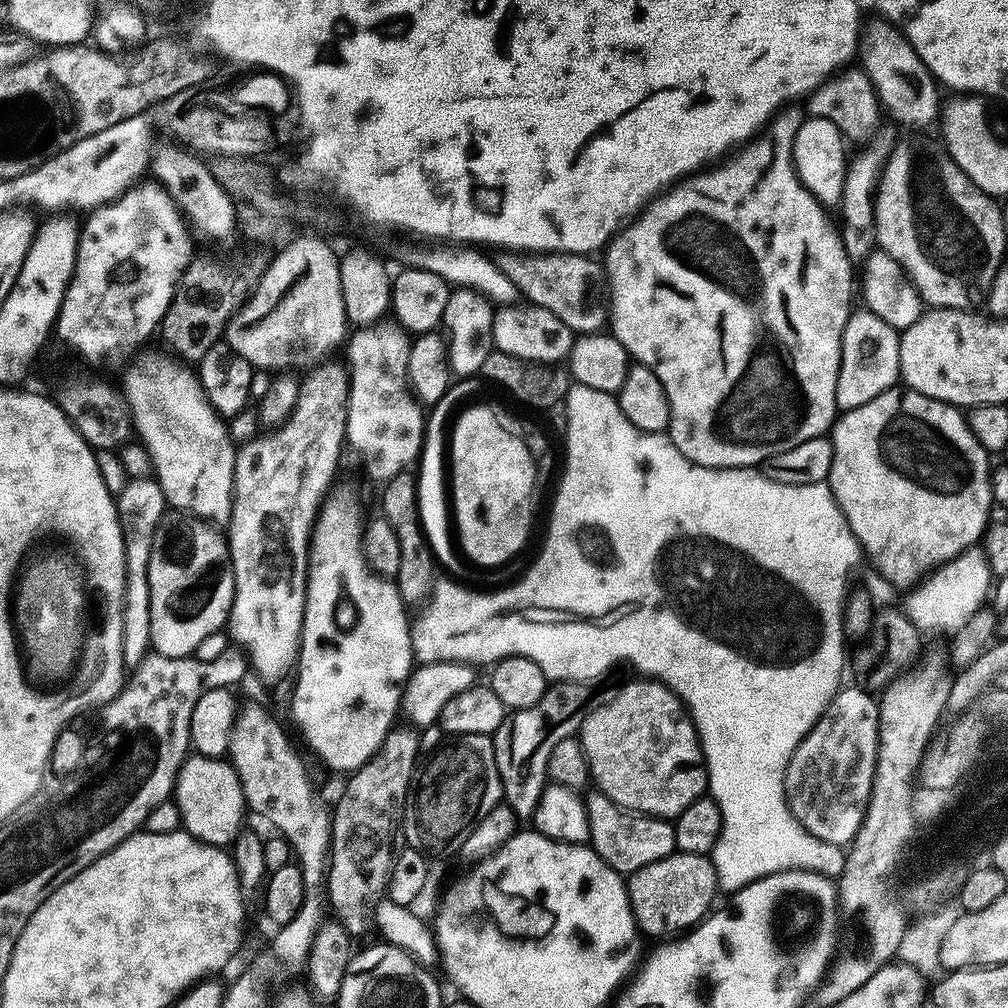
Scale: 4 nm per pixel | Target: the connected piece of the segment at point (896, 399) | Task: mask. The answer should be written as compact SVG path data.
M896 386L887 388L885 392L878 394L878 398L870 398L870 402L866 402L862 406L847 409L833 423L830 429L830 439L834 450L834 462L830 466L830 474L826 483L832 490L832 496L836 499L840 513L844 515L850 530L856 535L856 541L860 543L861 549L867 555L868 552L872 555L872 560L880 567L881 574L886 579L893 580L896 584L908 584L911 580L917 579L916 581L919 581L925 573L935 566L943 565L952 560L953 557L959 556L960 553L967 552L983 537L990 523L988 515L991 514L992 508L994 509L992 498L992 469L994 464L993 461L988 461L991 460L990 453L982 447L978 438L974 438L965 413L957 405L935 400L926 394L915 392L910 387L905 387L904 392L899 392L898 389L899 387Z

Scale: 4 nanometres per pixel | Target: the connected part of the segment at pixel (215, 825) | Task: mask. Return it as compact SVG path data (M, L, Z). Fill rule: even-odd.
M189 755L176 776L174 799L180 808L183 831L204 844L228 846L241 835L246 803L244 790L235 768L227 759L214 756Z

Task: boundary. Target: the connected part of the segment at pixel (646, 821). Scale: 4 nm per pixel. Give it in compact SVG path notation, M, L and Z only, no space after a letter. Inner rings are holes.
M592 790L584 801L590 822L590 846L615 872L631 874L677 851L676 829L667 819L619 808L602 791ZM592 792L592 793L591 793Z

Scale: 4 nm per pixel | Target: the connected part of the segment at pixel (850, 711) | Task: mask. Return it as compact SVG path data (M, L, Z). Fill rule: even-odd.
M841 687L829 700L816 725L792 751L784 775L784 801L796 821L814 838L841 846L851 845L863 826L879 754L880 705L861 688Z

